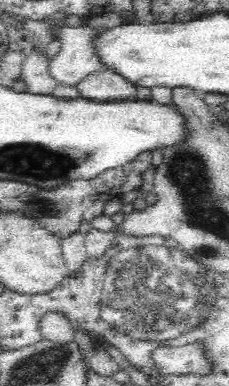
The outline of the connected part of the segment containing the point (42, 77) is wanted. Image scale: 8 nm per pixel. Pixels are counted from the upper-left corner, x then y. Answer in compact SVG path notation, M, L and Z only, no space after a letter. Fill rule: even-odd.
M33 47L22 64L21 76L25 81L25 91L34 95L51 95L58 85L49 75L49 58L45 50Z

